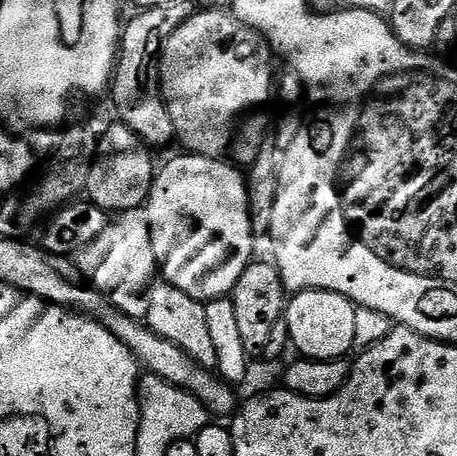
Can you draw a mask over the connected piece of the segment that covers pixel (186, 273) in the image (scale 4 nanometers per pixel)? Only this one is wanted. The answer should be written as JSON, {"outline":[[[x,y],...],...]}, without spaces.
{"outline":[[[190,152],[180,153],[180,158],[175,158],[172,162],[162,163],[161,169],[155,175],[155,182],[151,186],[151,195],[147,197],[145,203],[145,213],[147,222],[151,226],[151,243],[153,244],[153,256],[158,273],[161,275],[162,281],[173,288],[181,288],[181,292],[185,292],[185,296],[193,296],[201,303],[212,302],[214,298],[226,298],[231,291],[235,289],[237,280],[241,280],[241,272],[245,272],[245,268],[251,265],[255,250],[257,237],[251,227],[250,214],[250,196],[248,194],[248,179],[245,177],[242,169],[236,168],[230,161],[220,160],[218,158],[206,158],[200,154],[192,154]]]}

